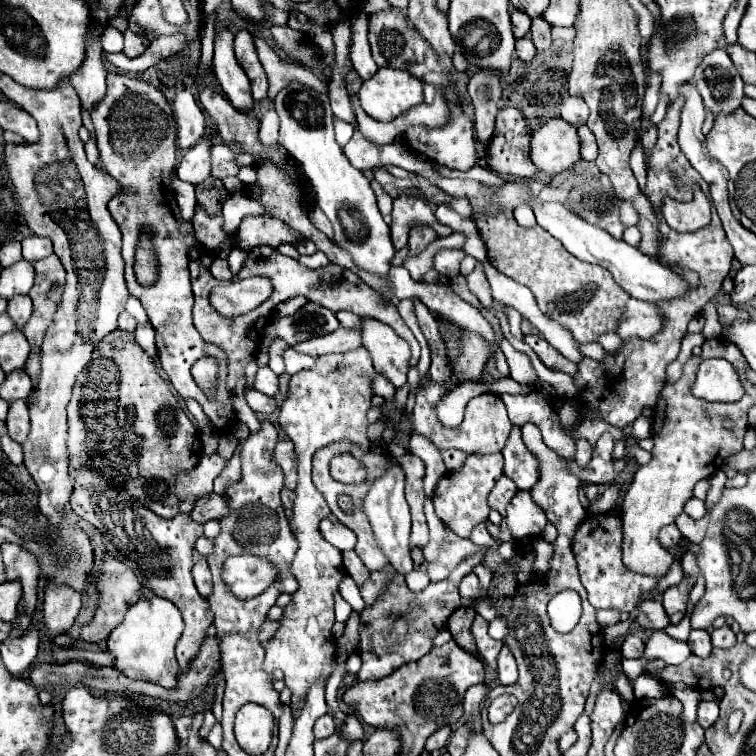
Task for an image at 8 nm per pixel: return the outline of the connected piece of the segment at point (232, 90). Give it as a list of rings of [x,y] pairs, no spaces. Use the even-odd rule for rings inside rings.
[[[227,26],[219,28],[219,34],[215,38],[215,60],[213,60],[213,72],[219,80],[223,92],[235,104],[237,110],[247,110],[253,106],[249,78],[235,60],[233,54],[233,32]]]

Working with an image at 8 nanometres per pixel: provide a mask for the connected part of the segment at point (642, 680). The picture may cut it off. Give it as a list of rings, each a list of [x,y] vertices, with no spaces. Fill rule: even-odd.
[[[641,674],[637,680],[631,680],[635,698],[663,698],[669,694],[669,690],[649,674]]]

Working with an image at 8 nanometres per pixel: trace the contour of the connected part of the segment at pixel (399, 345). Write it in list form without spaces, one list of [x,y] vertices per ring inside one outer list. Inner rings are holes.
[[[337,312],[337,318],[343,328],[359,330],[363,348],[369,350],[375,370],[385,374],[395,388],[401,388],[407,382],[411,358],[409,344],[399,338],[395,330],[375,318],[361,318],[353,312]]]

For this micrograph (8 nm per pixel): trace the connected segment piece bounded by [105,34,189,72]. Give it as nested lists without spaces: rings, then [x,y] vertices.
[[[175,34],[175,36],[163,36],[157,42],[153,42],[141,56],[137,58],[127,58],[125,54],[105,54],[105,58],[117,66],[121,72],[145,72],[147,68],[155,66],[157,60],[165,56],[173,56],[179,50],[187,46],[189,38],[185,34]]]

